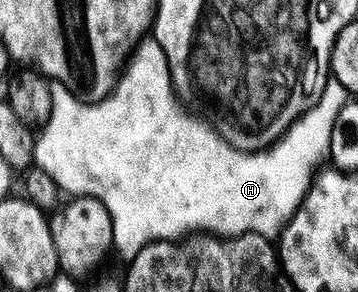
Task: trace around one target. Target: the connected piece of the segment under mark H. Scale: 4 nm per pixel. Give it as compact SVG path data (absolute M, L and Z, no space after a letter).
M142 39L137 42L131 56L123 66L123 72L117 79L117 85L109 96L102 101L81 101L70 89L62 85L53 85L53 102L51 103L51 115L45 124L40 126L33 143L33 159L35 165L41 168L58 184L60 192L73 197L94 197L107 207L107 215L111 215L113 224L113 249L122 257L125 263L132 261L143 247L147 247L153 241L176 241L186 235L201 234L214 237L238 237L244 233L258 233L270 239L276 238L282 228L293 217L294 211L301 205L302 199L313 183L314 177L308 173L309 165L303 165L297 157L291 159L291 165L287 167L287 175L281 175L281 142L277 141L267 149L259 149L255 153L248 153L242 149L231 147L221 138L220 133L212 124L205 121L196 121L185 114L186 106L179 100L173 89L173 80L169 74L167 55L163 55L163 47L152 39Z

